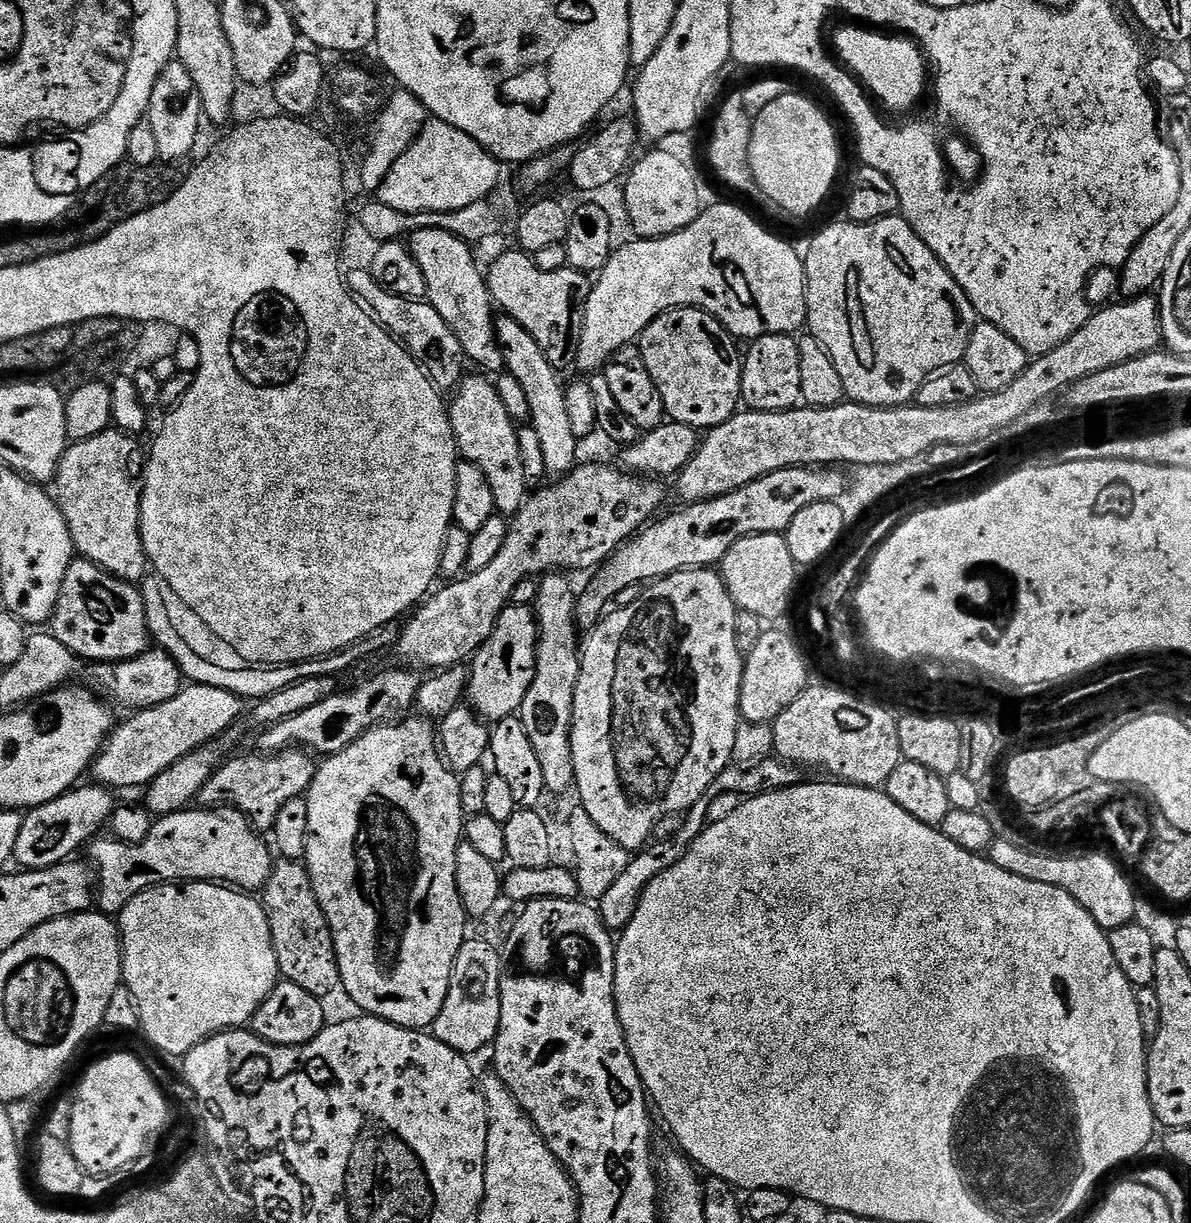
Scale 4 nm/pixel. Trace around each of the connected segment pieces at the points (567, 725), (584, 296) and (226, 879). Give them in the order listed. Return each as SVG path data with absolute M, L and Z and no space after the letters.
M548 574L539 581L540 589L534 605L536 629L540 632L540 644L536 647L536 673L534 682L530 682L530 690L526 690L526 698L522 698L518 713L522 726L526 726L530 746L534 746L534 754L538 754L546 789L554 793L570 790L576 783L569 729L572 728L574 686L580 673L582 644L579 639L576 641L578 592L572 589L567 578L564 574Z
M523 250L504 252L486 268L488 293L503 315L512 316L542 346L552 367L563 370L574 360L574 341L578 336L578 310L588 300L590 280L573 268L540 270L533 257Z
M189 806L182 812L159 817L140 844L126 844L115 838L93 839L91 863L94 868L96 863L98 873L99 911L118 914L140 892L161 882L207 880L237 890L263 889L272 873L274 856L269 845L256 836L257 829L234 808Z

